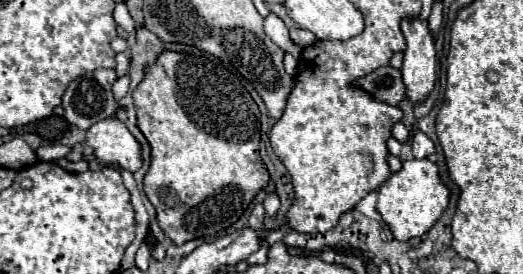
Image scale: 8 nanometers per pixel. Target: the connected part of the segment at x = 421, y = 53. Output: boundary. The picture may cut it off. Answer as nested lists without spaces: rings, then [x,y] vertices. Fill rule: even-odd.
[[[414,16],[400,22],[408,48],[404,50],[402,78],[408,90],[408,98],[422,102],[434,88],[436,80],[436,50],[428,28],[428,22]]]

